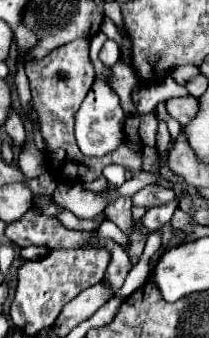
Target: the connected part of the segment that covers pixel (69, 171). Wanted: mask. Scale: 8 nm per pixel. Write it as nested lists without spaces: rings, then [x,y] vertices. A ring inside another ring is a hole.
[[[75,39],[67,45],[57,47],[51,51],[47,57],[39,61],[29,61],[27,67],[27,77],[31,83],[31,97],[33,97],[33,109],[39,115],[39,133],[43,137],[45,149],[47,149],[47,163],[59,175],[67,179],[77,179],[83,183],[91,183],[97,177],[101,177],[101,169],[105,169],[111,163],[123,165],[129,171],[141,171],[143,165],[143,145],[131,141],[125,137],[123,145],[115,149],[115,153],[109,153],[107,157],[83,157],[79,147],[75,145],[75,135],[73,135],[73,117],[85,99],[91,83],[93,83],[93,67],[89,61],[89,41],[87,39]]]

